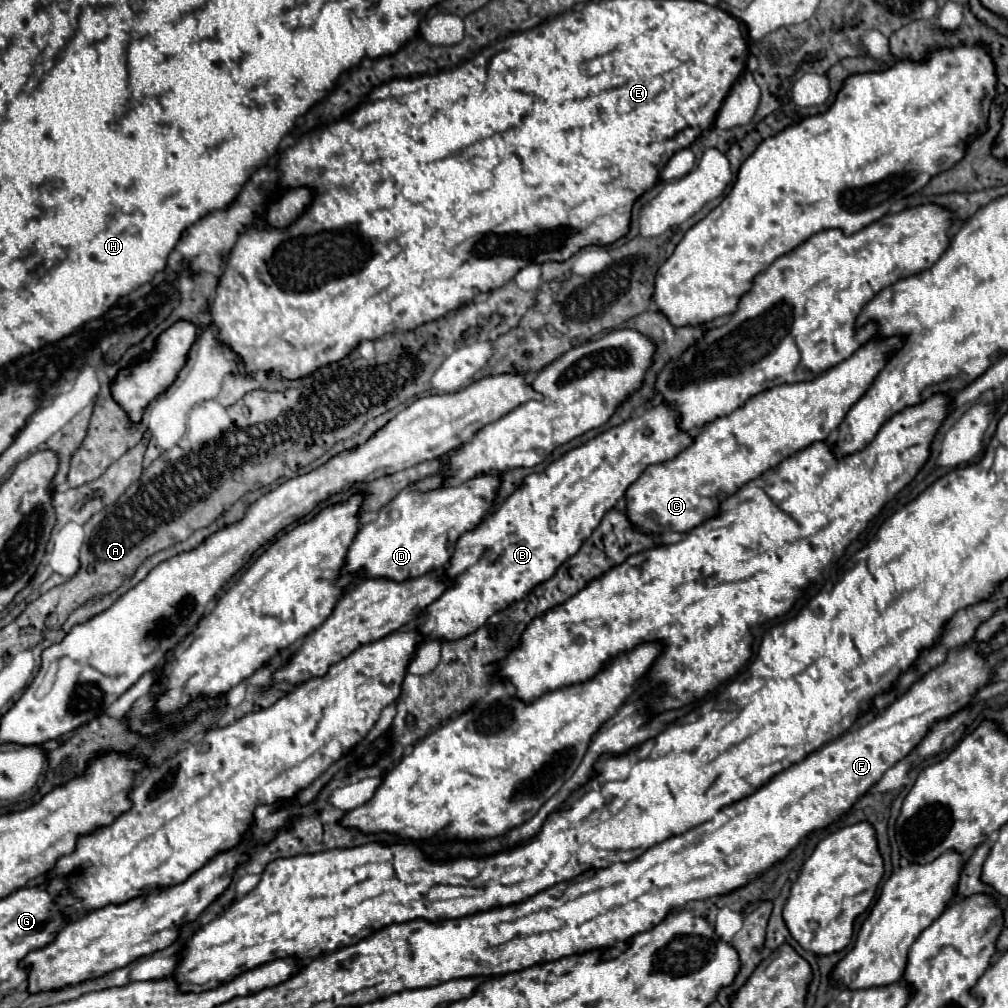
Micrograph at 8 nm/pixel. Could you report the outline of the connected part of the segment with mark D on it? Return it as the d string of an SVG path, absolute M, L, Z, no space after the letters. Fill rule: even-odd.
M486 474L456 488L444 488L440 476L430 476L402 490L392 502L380 508L378 518L360 526L354 536L342 574L362 572L362 576L390 576L390 580L410 580L446 568L454 554L458 536L474 530L490 510L500 478Z

